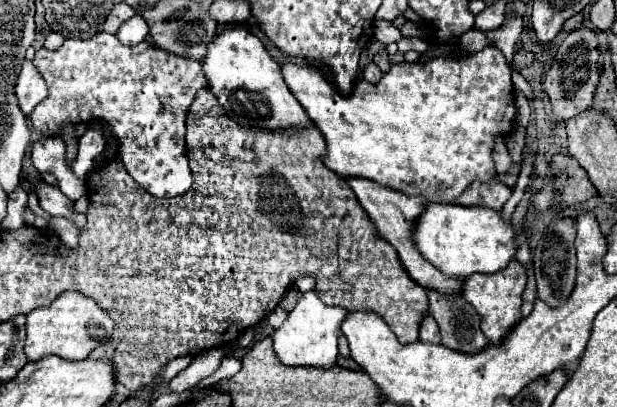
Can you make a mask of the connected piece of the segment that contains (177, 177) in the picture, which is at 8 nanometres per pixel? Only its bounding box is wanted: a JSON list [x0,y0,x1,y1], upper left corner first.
[30,33,208,197]

